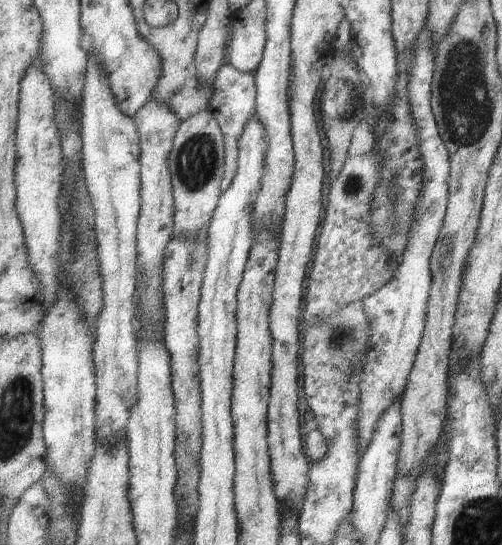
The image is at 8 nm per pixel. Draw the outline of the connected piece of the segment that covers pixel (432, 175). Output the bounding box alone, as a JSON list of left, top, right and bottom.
[357,26,450,462]

